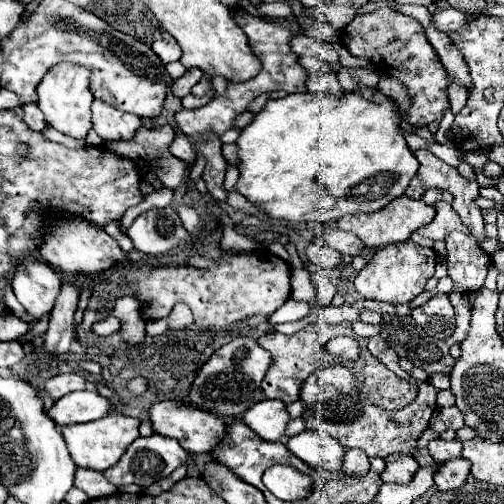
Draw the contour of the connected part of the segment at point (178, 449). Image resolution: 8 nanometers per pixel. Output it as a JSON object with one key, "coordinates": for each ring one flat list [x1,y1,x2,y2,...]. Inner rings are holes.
{"coordinates":[[151,435,151,437,135,439,129,445,129,449,125,451,125,455,119,459,119,463,109,467,103,475,115,487,123,487,123,485,131,485,131,483,141,485,141,487,149,487,149,485,157,483,161,477,169,477,177,467,187,465,187,463,189,463,189,451,185,451,175,439]]}

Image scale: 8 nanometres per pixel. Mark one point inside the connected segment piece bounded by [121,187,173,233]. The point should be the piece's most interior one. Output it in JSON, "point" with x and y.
{"point":[160,199]}

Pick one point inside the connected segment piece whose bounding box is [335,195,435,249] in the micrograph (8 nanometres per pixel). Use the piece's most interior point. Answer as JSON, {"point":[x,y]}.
{"point":[394,223]}

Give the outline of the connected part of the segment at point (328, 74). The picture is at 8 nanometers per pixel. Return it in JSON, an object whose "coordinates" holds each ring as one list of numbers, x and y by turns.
{"coordinates":[[329,69,325,73,315,73,315,75,309,75,307,79,307,91,311,93,337,93,339,91,339,81,335,79,335,71]]}

